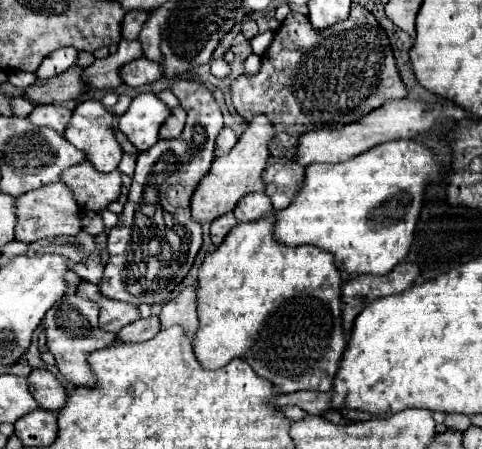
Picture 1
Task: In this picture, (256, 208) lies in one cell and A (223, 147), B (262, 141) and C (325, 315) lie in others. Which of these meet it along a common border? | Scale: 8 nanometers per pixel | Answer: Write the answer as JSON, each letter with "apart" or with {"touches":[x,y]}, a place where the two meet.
{"A":"apart","B":{"touches":[246,195]},"C":{"touches":[258,219]}}

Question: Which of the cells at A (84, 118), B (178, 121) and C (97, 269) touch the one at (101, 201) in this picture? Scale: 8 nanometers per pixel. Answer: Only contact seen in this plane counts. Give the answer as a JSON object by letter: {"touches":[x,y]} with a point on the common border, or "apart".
{"A":{"touches":[100,169]},"B":"apart","C":"apart"}

